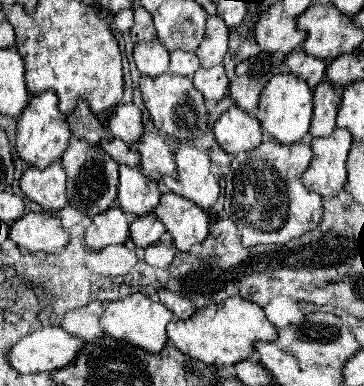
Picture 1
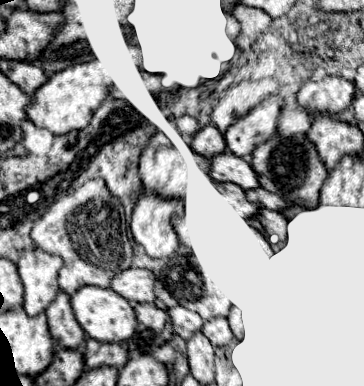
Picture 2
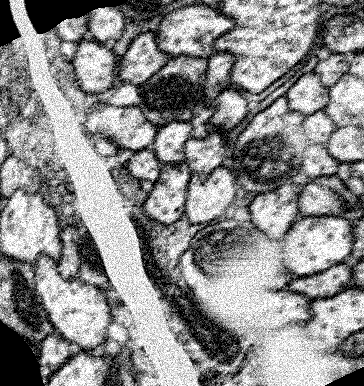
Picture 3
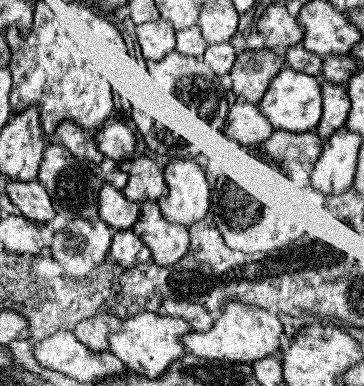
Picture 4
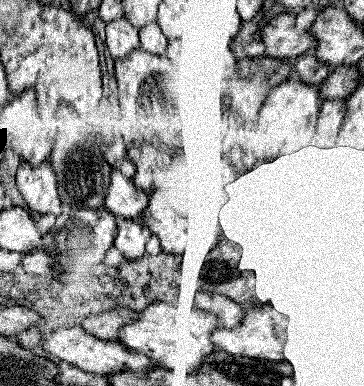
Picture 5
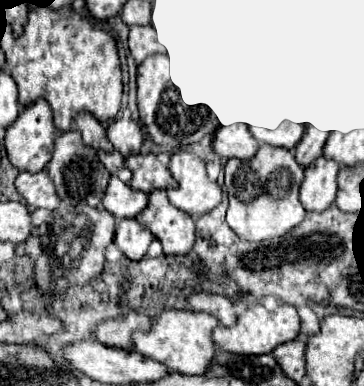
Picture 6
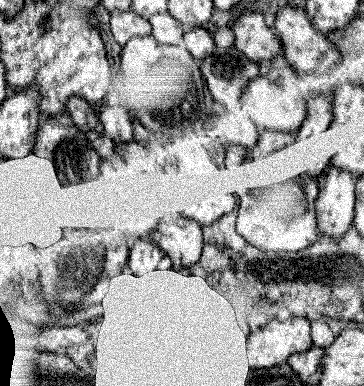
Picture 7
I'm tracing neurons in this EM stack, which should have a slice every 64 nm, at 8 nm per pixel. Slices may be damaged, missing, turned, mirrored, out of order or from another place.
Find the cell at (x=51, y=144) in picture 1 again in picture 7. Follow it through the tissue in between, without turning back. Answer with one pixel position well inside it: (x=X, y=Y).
(x=16, y=124)

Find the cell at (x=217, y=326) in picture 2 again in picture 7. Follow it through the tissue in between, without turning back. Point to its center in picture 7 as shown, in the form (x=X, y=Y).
(x=167, y=30)

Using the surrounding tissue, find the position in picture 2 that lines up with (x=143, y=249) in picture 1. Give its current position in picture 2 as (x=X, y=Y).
(x=204, y=126)

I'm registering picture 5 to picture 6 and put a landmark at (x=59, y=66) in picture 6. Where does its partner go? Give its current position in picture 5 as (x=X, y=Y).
(x=49, y=62)

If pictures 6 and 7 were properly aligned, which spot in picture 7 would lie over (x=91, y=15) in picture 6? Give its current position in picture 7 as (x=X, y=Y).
(x=78, y=3)

